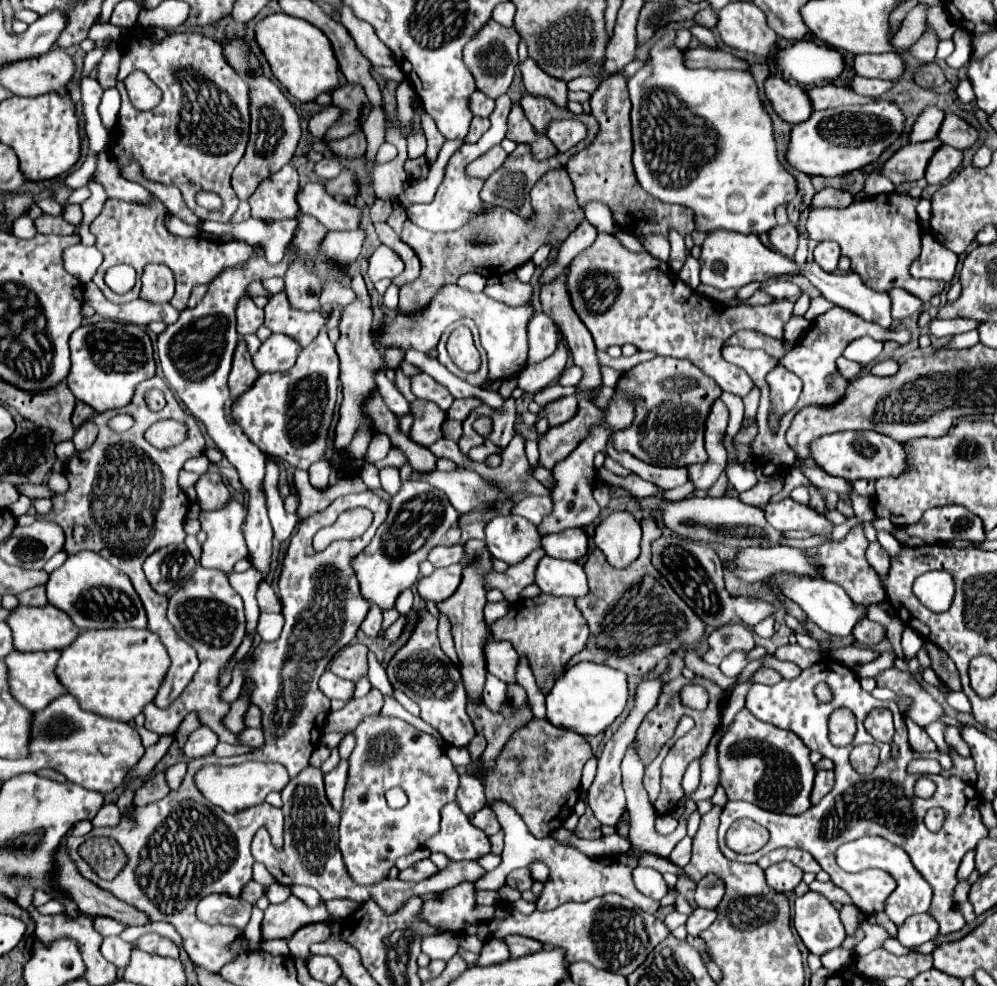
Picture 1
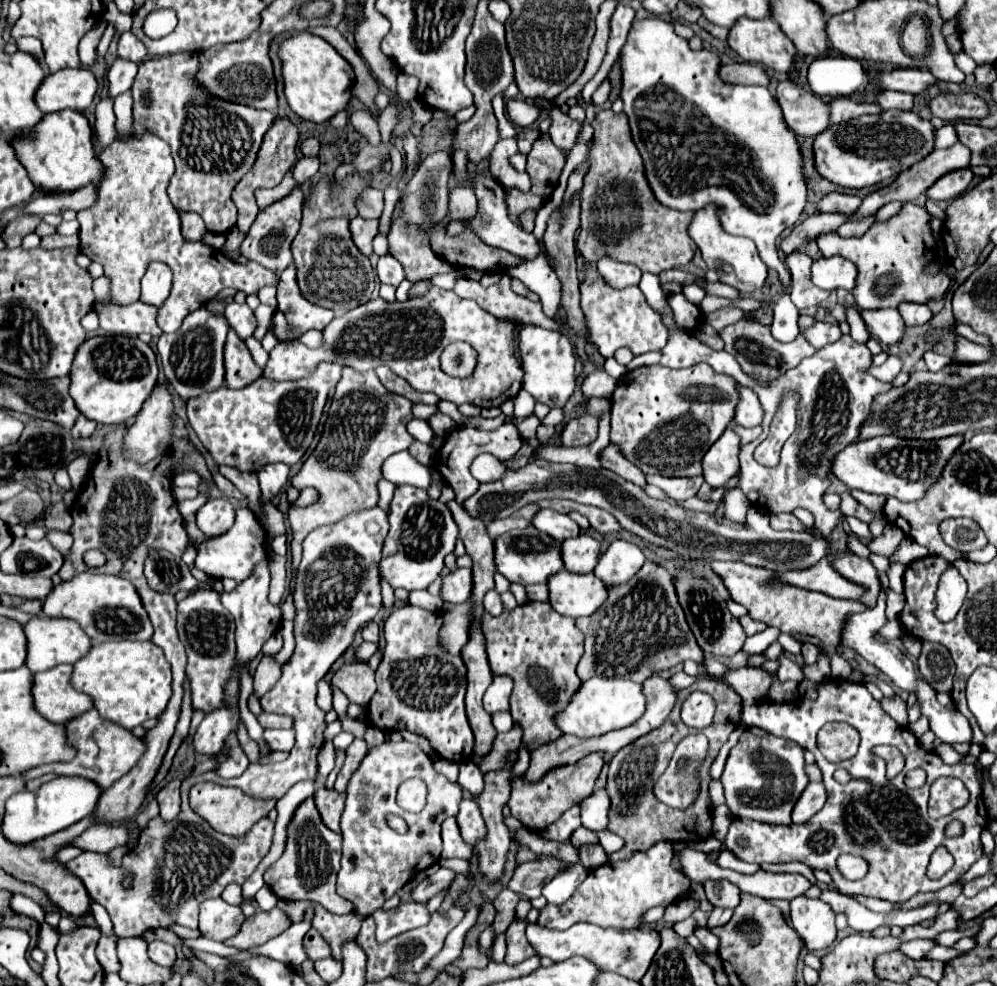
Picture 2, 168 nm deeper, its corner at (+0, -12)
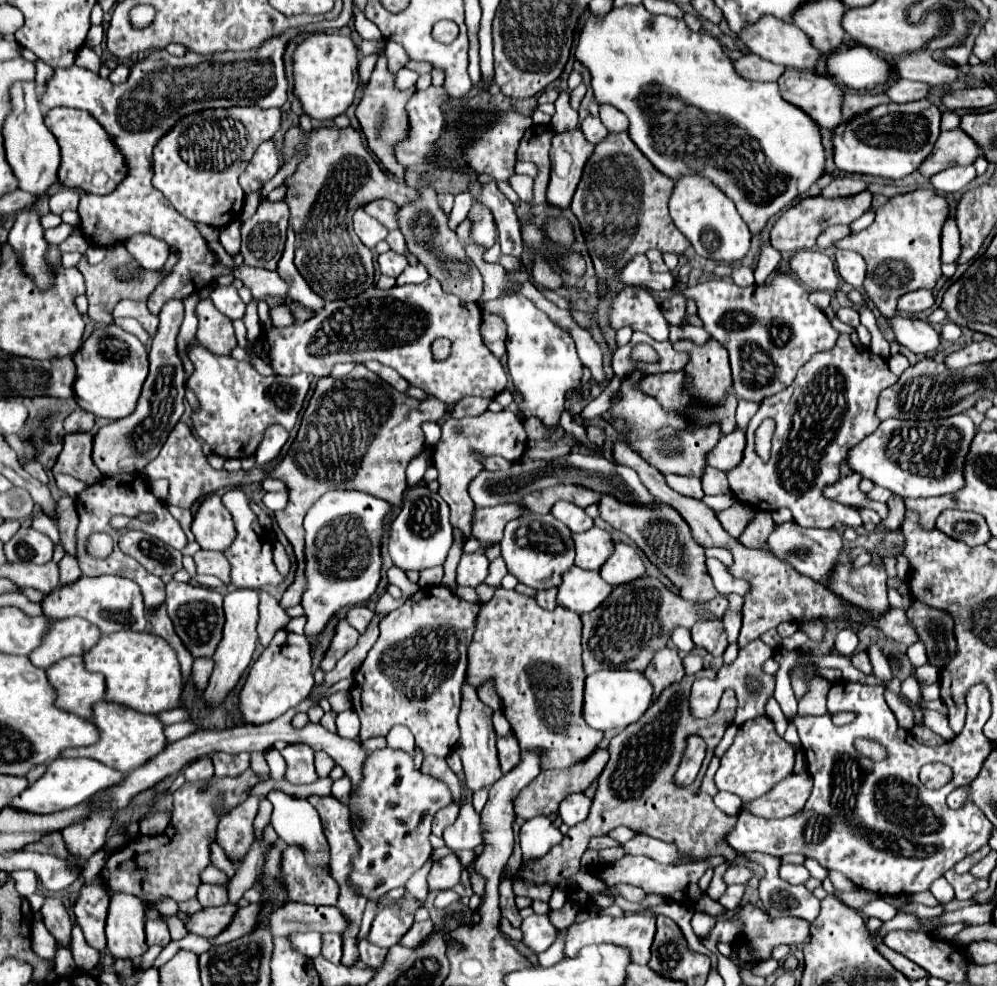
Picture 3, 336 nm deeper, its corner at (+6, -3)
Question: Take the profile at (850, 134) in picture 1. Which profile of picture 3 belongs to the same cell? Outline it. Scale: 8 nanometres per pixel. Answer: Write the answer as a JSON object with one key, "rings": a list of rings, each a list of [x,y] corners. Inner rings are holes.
{"rings":[[[928,99],[902,105],[878,105],[834,129],[834,161],[842,171],[866,173],[894,181],[904,179],[918,171],[922,161],[932,153],[940,135],[940,115],[940,109]]]}

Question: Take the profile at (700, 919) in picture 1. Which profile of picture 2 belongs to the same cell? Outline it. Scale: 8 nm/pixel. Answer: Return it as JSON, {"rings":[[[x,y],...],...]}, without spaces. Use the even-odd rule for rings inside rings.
{"rings":[[[714,908],[710,918],[708,918],[708,928],[716,928],[716,926],[724,926],[730,918],[732,918],[734,910],[724,910],[724,908]]]}

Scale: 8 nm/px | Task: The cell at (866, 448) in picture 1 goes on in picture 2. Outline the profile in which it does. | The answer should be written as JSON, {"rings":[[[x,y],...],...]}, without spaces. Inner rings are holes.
{"rings":[[[888,436],[860,440],[834,456],[832,474],[850,490],[894,496],[902,502],[916,502],[924,496],[924,490],[940,476],[944,462],[948,462],[948,456],[954,454],[962,440],[962,436],[942,438],[940,442],[916,442]]]}

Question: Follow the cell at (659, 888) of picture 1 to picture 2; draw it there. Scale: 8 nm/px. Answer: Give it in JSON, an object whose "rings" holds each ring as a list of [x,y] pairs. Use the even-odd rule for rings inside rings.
{"rings":[[[696,926],[694,928],[694,936],[700,940],[700,944],[710,950],[710,952],[716,952],[718,950],[718,938],[708,930],[708,928],[702,928],[702,926]]]}

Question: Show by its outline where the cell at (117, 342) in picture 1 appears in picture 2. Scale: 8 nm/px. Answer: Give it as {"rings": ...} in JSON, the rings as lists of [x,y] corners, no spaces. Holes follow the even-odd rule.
{"rings":[[[122,334],[92,336],[76,350],[70,370],[70,396],[86,418],[100,424],[122,424],[140,412],[156,386],[156,376],[156,356],[140,338]]]}

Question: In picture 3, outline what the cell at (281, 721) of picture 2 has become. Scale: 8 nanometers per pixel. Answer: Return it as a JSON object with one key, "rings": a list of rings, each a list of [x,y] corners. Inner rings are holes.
{"rings":[[[374,613],[374,619],[372,619],[372,623],[368,625],[366,633],[360,635],[360,641],[354,645],[354,649],[350,649],[350,651],[338,661],[338,665],[336,665],[334,671],[326,673],[326,685],[314,689],[314,693],[324,693],[324,691],[326,691],[330,685],[334,685],[336,681],[354,675],[354,671],[356,671],[358,665],[366,659],[366,653],[370,651],[370,647],[372,647],[374,641],[378,639],[378,623],[380,623],[384,617],[386,617],[384,613]]]}

